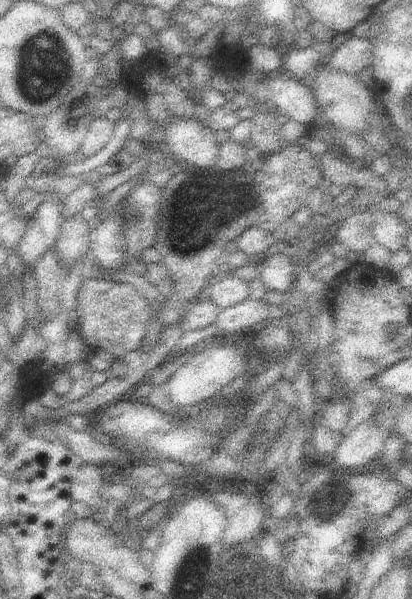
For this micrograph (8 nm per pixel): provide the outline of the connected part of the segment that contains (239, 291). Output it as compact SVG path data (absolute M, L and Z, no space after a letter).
M234 275L223 277L212 287L207 285L204 289L204 298L212 300L221 309L235 306L255 294L253 283Z

